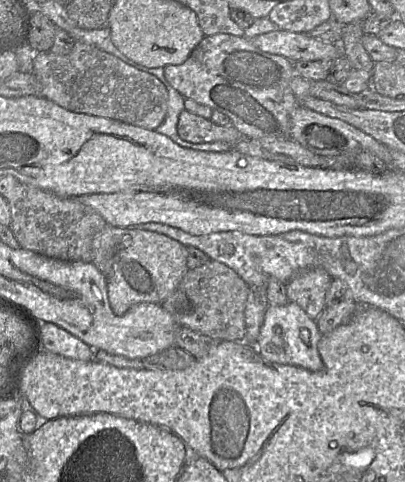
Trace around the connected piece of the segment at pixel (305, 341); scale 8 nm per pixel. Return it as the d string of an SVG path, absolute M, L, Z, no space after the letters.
M288 302L282 306L268 305L255 346L258 353L272 363L298 366L317 372L324 367L318 351L321 336L317 322L297 304Z

